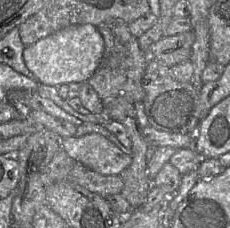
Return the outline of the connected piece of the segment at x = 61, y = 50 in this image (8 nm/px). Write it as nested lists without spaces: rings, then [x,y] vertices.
[[[90,23],[74,24],[26,46],[23,59],[40,84],[56,86],[71,82],[88,82],[97,70],[104,53],[104,38]]]

